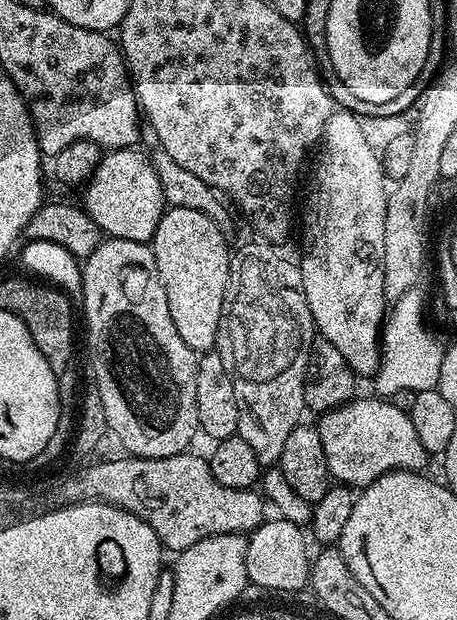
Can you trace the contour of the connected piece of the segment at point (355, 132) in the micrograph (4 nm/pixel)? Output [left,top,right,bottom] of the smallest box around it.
[298,110,389,377]

